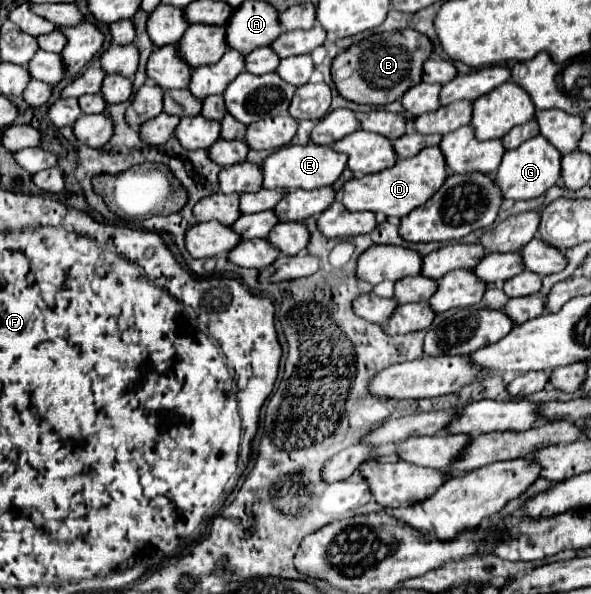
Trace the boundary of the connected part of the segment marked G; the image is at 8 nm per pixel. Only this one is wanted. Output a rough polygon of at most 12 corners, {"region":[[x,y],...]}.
{"region":[[543,135],[503,155],[505,199],[543,195],[559,181],[561,153]]}

